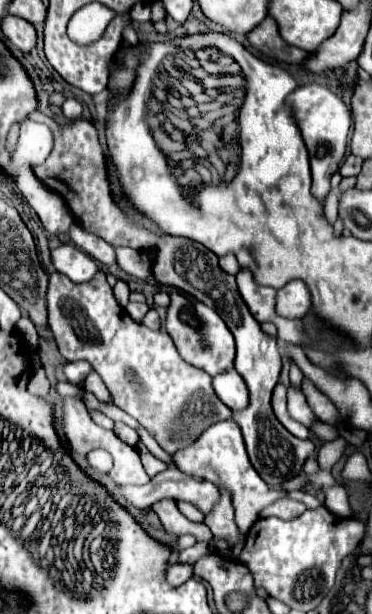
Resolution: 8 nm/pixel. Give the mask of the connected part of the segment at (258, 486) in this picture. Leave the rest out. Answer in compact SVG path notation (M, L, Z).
M226 419L226 421L210 425L190 447L176 451L172 455L172 465L188 475L208 479L208 481L212 481L220 487L224 485L232 491L232 501L234 501L234 509L236 509L236 525L240 531L240 539L236 543L236 547L232 547L232 555L238 559L242 553L242 547L244 547L244 537L246 537L248 529L252 527L252 523L258 519L260 507L270 505L274 499L282 497L282 493L270 489L262 481L262 477L254 471L254 467L250 465L242 435L240 435L236 423L232 419Z

